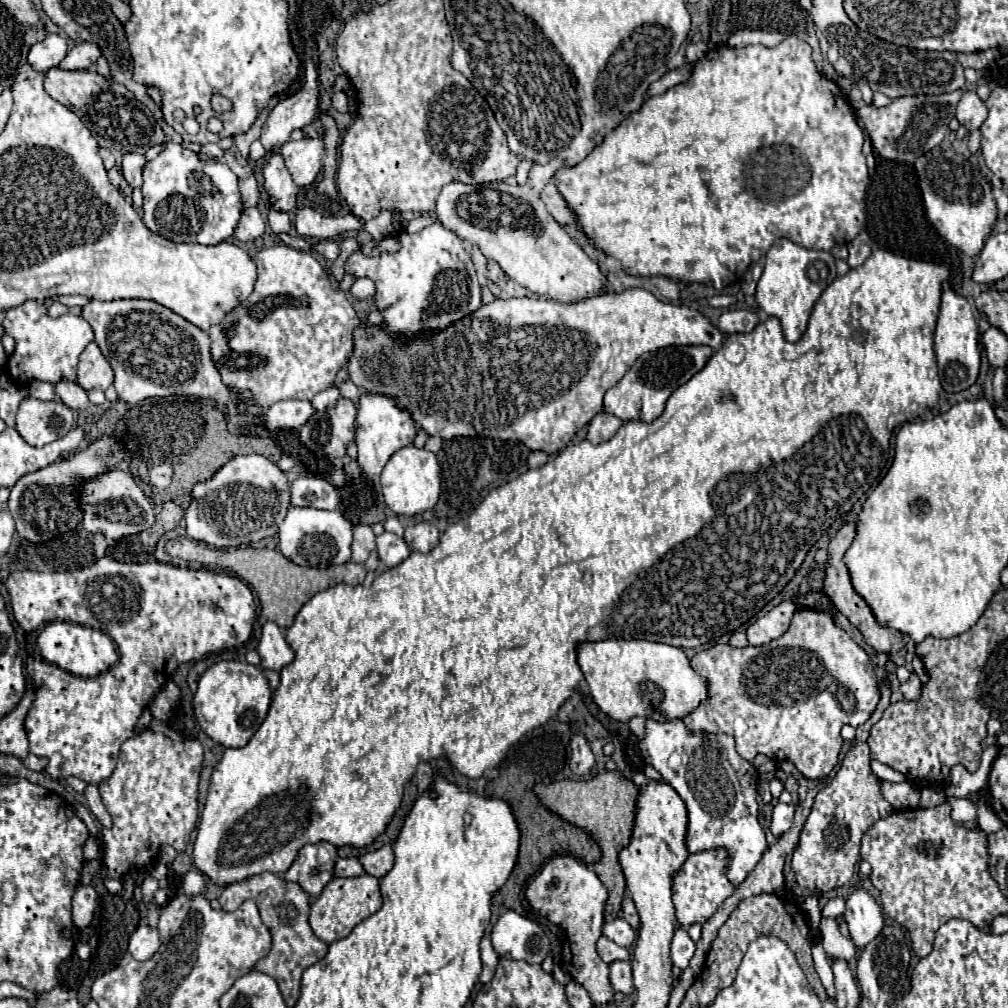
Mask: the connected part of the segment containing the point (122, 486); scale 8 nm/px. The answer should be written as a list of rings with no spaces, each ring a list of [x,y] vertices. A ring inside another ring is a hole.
[[[110,471],[98,475],[94,481],[84,483],[84,491],[80,495],[80,507],[84,509],[84,529],[90,533],[102,533],[108,541],[118,541],[120,537],[140,533],[154,525],[154,507],[136,485],[134,477],[124,471]]]

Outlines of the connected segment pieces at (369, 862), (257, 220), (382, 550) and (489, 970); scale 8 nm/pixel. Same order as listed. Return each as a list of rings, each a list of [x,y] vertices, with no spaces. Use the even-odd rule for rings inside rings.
[[[384,845],[378,851],[368,851],[368,853],[360,855],[358,859],[368,875],[374,875],[380,879],[394,865],[394,851],[392,851],[392,845]]]
[[[250,207],[250,209],[244,209],[242,211],[242,217],[238,221],[238,227],[236,227],[236,233],[232,235],[236,241],[252,241],[256,237],[260,237],[264,233],[264,221],[262,221],[262,215],[256,207]]]
[[[382,533],[376,537],[376,549],[380,555],[380,561],[386,567],[396,567],[398,563],[402,563],[408,555],[410,555],[410,547],[408,543],[394,535],[394,533]]]
[[[484,937],[480,943],[480,953],[482,953],[482,973],[480,973],[480,983],[488,983],[494,977],[496,965],[498,965],[498,955],[490,943],[490,937]]]

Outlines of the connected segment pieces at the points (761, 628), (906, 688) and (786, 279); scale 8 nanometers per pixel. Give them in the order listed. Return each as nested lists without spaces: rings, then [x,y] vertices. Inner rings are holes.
[[[788,599],[776,605],[764,617],[760,617],[756,623],[752,623],[746,631],[750,645],[766,645],[768,641],[774,641],[776,637],[782,637],[788,631],[794,611],[796,611],[796,605],[794,601]]]
[[[910,677],[910,681],[906,685],[902,685],[902,693],[908,701],[920,699],[920,689],[922,689],[922,683],[918,677]]]
[[[776,239],[764,257],[764,273],[756,287],[756,301],[768,315],[778,317],[788,341],[796,343],[806,331],[810,313],[822,291],[836,279],[836,259],[828,251],[812,251],[790,239]]]

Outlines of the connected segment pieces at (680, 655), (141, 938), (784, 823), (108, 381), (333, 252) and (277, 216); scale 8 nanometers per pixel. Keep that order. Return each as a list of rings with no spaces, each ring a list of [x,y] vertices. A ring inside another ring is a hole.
[[[612,639],[612,641],[602,641],[602,643],[584,643],[578,647],[578,663],[580,663],[580,669],[588,681],[588,687],[592,691],[592,697],[594,697],[594,703],[606,713],[610,715],[614,721],[622,721],[622,723],[628,723],[632,717],[642,717],[642,719],[648,719],[652,717],[654,721],[672,721],[672,719],[684,719],[688,713],[692,713],[692,709],[698,709],[700,703],[704,703],[708,699],[708,681],[704,681],[704,677],[700,677],[692,667],[690,667],[690,659],[686,657],[684,649],[678,649],[678,647],[670,647],[670,645],[664,645],[664,643],[652,643],[652,641],[622,641],[622,639]]]
[[[142,925],[130,937],[128,951],[138,961],[148,961],[156,953],[156,949],[160,949],[160,935],[158,935],[158,929],[154,927]]]
[[[778,803],[774,807],[770,829],[772,829],[772,833],[776,837],[780,837],[782,833],[786,833],[790,829],[790,823],[792,823],[792,817],[794,817],[794,809],[796,809],[796,805],[792,805],[792,803]]]
[[[92,341],[80,355],[80,365],[78,365],[78,383],[80,387],[88,389],[108,389],[114,381],[112,367],[108,365],[106,357],[100,353],[100,347]]]
[[[332,239],[320,241],[318,247],[316,247],[316,251],[318,251],[326,261],[334,261],[334,259],[338,257],[338,245],[336,245],[336,241],[332,241]]]
[[[270,207],[270,211],[268,211],[268,223],[270,223],[270,227],[272,227],[272,231],[274,233],[288,233],[290,229],[292,229],[292,221],[290,221],[290,215],[288,213],[280,213],[280,211],[274,211],[272,207]]]

